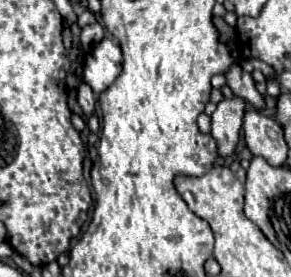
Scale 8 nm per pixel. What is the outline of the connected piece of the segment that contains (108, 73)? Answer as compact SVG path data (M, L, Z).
M104 37L92 53L88 53L84 71L82 71L82 81L88 83L94 91L94 95L102 93L122 71L122 51L120 45L114 43L112 39Z

